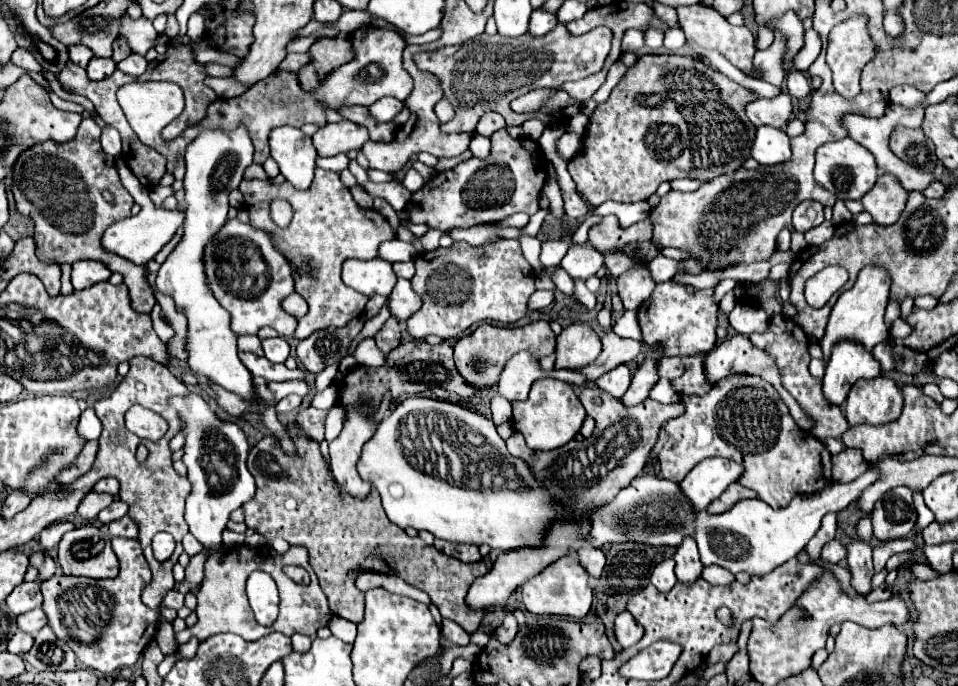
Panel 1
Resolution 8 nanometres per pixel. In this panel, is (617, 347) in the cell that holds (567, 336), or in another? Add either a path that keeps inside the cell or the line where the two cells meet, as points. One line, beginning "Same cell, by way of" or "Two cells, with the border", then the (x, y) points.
Two cells, with the border (576, 371), (577, 368), (585, 367), (586, 365), (591, 365), (600, 356), (602, 348), (601, 335)

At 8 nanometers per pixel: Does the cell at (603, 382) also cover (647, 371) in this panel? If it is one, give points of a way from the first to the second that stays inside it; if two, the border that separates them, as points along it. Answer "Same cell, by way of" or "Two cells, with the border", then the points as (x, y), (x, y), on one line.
Two cells, with the border (621, 398), (626, 394), (626, 391), (628, 391), (629, 386), (631, 385), (633, 379), (633, 369)

